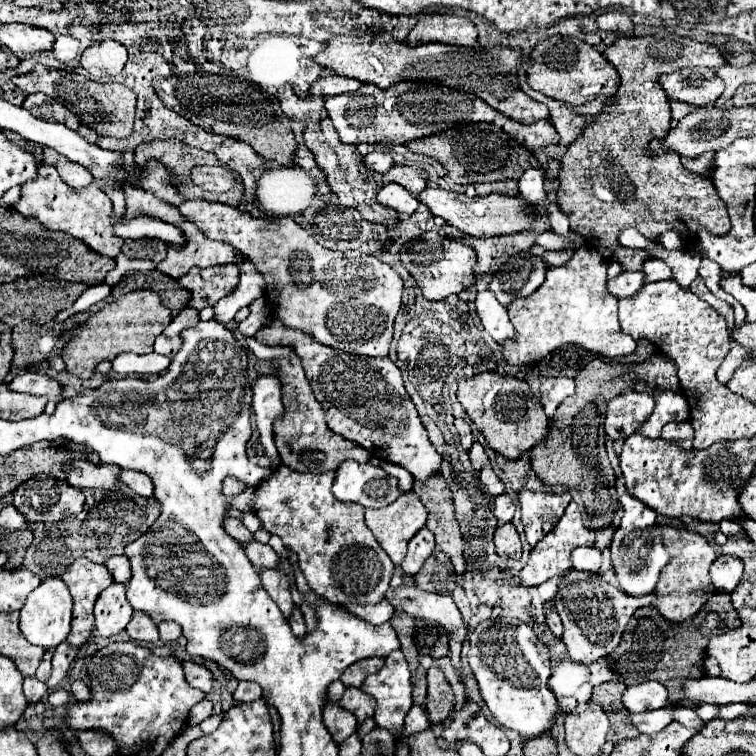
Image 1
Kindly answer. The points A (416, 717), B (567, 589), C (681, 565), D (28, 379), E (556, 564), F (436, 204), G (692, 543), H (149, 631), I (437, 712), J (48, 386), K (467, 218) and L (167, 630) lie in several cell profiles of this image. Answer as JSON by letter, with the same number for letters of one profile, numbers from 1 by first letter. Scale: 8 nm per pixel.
{"A":1,"B":2,"C":3,"D":4,"E":5,"F":6,"G":3,"H":7,"I":8,"J":4,"K":6,"L":9}

